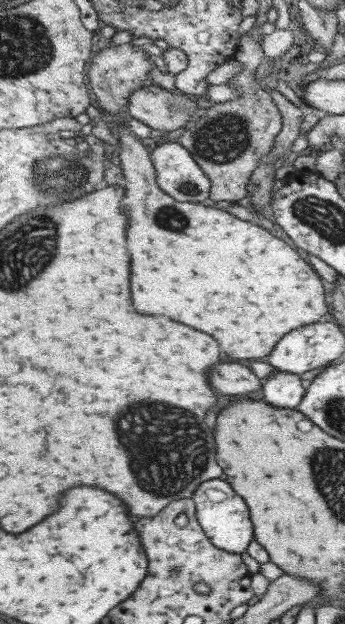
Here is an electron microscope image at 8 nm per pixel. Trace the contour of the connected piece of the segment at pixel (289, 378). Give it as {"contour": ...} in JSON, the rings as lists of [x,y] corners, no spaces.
{"contour":[[[280,369],[272,371],[270,375],[274,377],[264,383],[266,403],[280,409],[297,409],[307,392],[299,375]]]}

